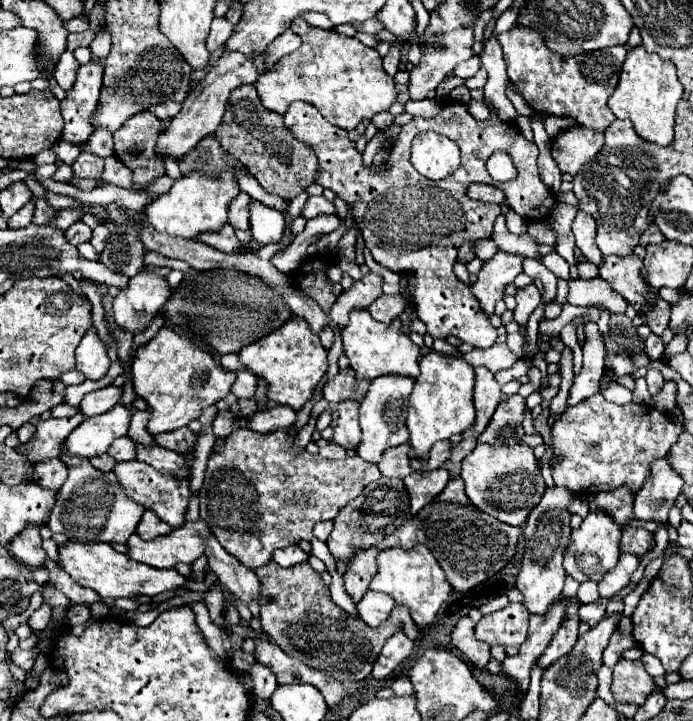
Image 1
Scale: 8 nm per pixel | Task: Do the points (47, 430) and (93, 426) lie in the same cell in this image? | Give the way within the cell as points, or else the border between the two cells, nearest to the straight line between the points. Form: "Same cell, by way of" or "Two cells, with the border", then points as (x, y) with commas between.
Two cells, with the border (65, 452), (64, 445), (70, 433), (87, 418)

